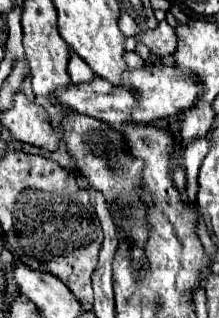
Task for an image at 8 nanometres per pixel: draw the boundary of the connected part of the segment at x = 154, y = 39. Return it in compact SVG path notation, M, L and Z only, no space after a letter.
M166 20L158 22L154 30L146 30L142 34L136 34L134 38L136 42L148 46L150 52L156 56L168 56L172 54L172 50L176 50L176 36L174 36L172 26Z

